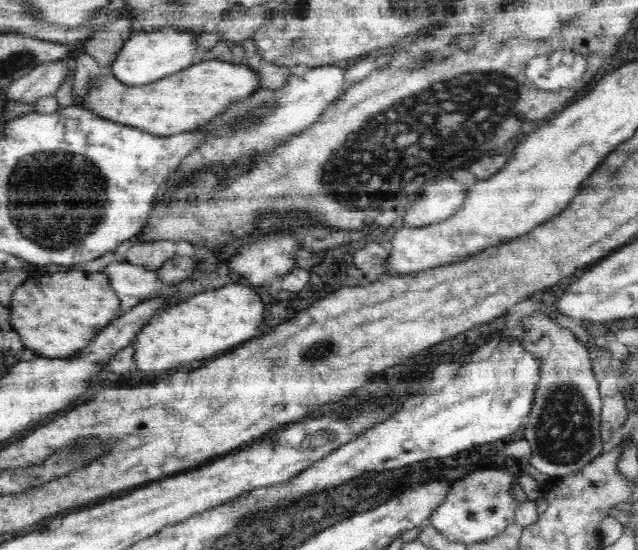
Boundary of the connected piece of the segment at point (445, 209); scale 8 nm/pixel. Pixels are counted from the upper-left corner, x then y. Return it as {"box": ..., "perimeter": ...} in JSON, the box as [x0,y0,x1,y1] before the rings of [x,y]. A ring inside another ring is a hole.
{"box":[402,179,468,227],"perimeter":[[[442,179],[428,183],[418,199],[406,214],[402,224],[405,227],[422,227],[452,217],[466,199],[468,186],[455,179]]]}

